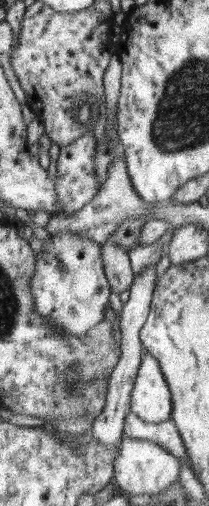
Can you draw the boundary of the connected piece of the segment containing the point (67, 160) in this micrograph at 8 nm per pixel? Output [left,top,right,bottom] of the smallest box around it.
[55,134,102,216]

